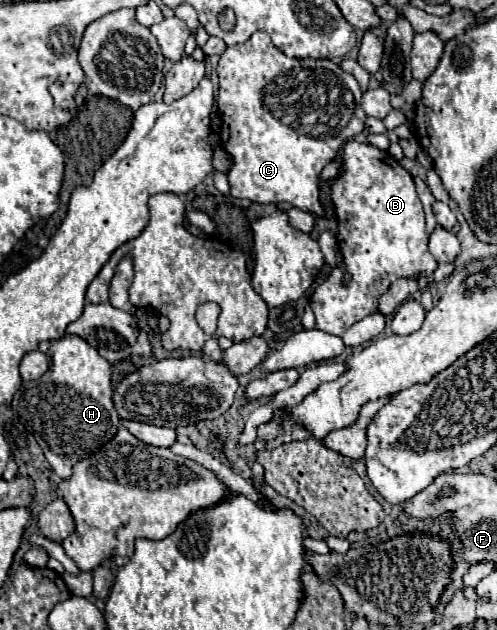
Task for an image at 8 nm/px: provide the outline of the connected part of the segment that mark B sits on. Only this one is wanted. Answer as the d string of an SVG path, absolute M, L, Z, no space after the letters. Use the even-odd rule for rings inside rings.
M348 141L344 147L342 173L332 183L332 201L336 205L338 217L338 247L344 255L346 267L332 269L330 277L310 297L310 307L316 317L316 329L332 335L344 335L348 327L378 311L378 297L388 291L392 281L400 277L412 277L418 273L430 277L438 263L428 251L424 209L418 199L412 175L404 167L400 167L400 163L390 153L380 151L368 143Z

